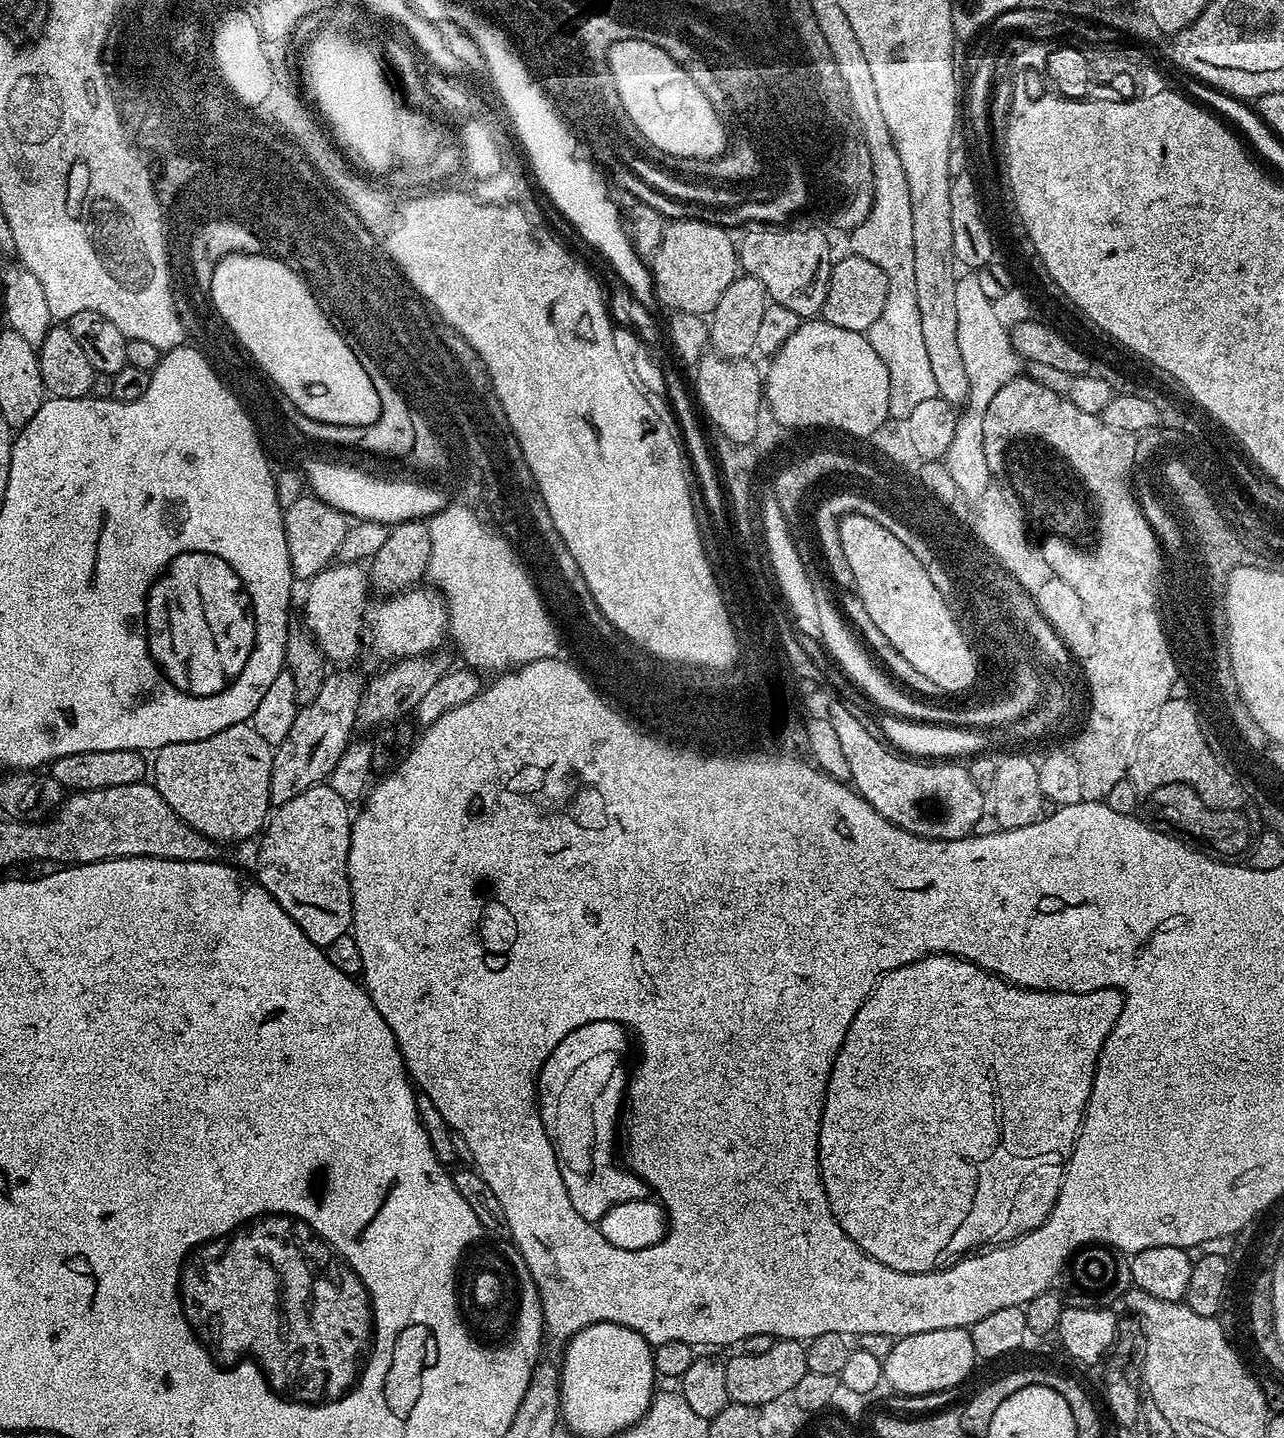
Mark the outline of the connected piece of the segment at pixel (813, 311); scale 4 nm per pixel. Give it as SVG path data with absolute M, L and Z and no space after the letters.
M768 226L765 232L748 232L738 240L738 264L747 275L758 278L768 291L771 303L794 310L801 318L816 318L823 313L826 292L834 263L834 253L821 228Z

